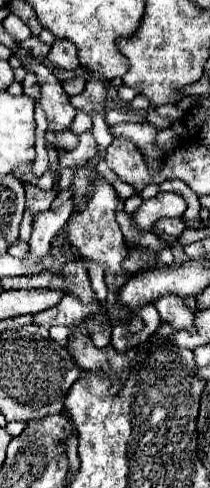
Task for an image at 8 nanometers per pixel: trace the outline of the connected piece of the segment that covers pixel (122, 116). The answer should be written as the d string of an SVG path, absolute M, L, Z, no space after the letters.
M108 110L105 114L105 120L108 125L114 126L122 122L145 123L146 116L142 116L135 111Z

